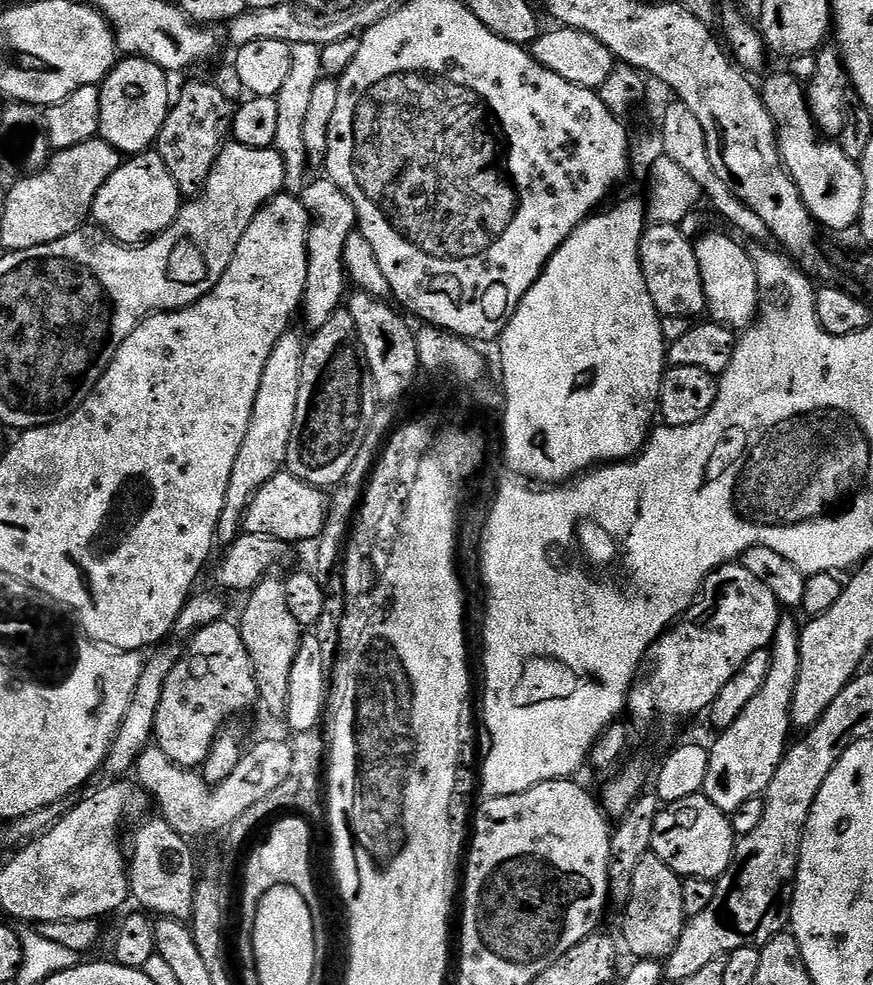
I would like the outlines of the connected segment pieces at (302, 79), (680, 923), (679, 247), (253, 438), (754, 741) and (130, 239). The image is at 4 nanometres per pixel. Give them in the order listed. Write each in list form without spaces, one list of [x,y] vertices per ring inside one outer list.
[[[296,43],[291,48],[291,68],[286,83],[275,97],[278,102],[278,125],[273,147],[281,154],[287,170],[285,191],[289,195],[301,195],[306,183],[308,171],[308,155],[303,145],[303,123],[310,110],[314,86],[322,79],[321,47],[314,43]]]
[[[648,855],[638,862],[634,870],[634,886],[630,886],[630,902],[622,909],[624,920],[624,944],[633,952],[636,960],[667,961],[668,955],[678,946],[682,930],[689,919],[682,910],[682,886],[684,880],[662,858]]]
[[[648,224],[640,243],[640,265],[646,278],[646,290],[650,290],[650,298],[654,298],[654,306],[661,317],[677,316],[692,322],[705,315],[708,299],[706,290],[702,290],[696,245],[689,236],[682,234],[680,227]]]
[[[289,330],[276,343],[270,354],[266,370],[262,374],[262,382],[258,386],[258,398],[254,402],[254,414],[250,416],[250,430],[246,430],[246,439],[242,441],[242,447],[238,450],[238,458],[234,461],[234,471],[230,473],[230,490],[226,490],[226,502],[222,506],[222,514],[218,518],[218,526],[216,527],[217,545],[231,546],[236,543],[236,537],[242,532],[246,510],[258,494],[258,490],[262,490],[262,486],[266,486],[266,482],[270,482],[270,478],[285,471],[288,451],[290,450],[290,438],[294,434],[294,422],[298,414],[298,394],[300,393],[305,347],[305,337],[300,337],[295,330]]]
[[[781,615],[774,630],[774,638],[770,645],[770,671],[766,674],[766,683],[763,684],[762,690],[758,690],[758,695],[746,705],[746,710],[742,710],[737,720],[729,728],[723,729],[717,735],[720,737],[710,744],[706,782],[702,794],[723,812],[730,814],[745,802],[763,797],[770,786],[770,778],[774,778],[784,753],[790,747],[788,732],[793,731],[792,703],[794,686],[798,686],[801,630],[801,625],[796,624],[792,616],[795,615]]]
[[[149,150],[125,159],[120,168],[114,170],[110,178],[106,178],[106,186],[102,186],[102,190],[98,190],[94,198],[91,219],[118,243],[139,246],[152,237],[163,234],[172,225],[181,207],[182,197],[170,170],[166,170],[166,162],[162,162],[162,158],[154,150]]]

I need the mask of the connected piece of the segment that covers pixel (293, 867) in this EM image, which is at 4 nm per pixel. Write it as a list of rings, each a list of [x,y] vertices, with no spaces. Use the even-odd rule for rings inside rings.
[[[288,816],[285,820],[277,819],[268,837],[253,850],[244,864],[244,885],[242,891],[248,895],[248,904],[238,904],[238,916],[248,916],[248,926],[254,922],[252,908],[258,910],[258,902],[268,892],[268,884],[276,886],[276,880],[284,884],[302,882],[314,875],[312,869],[312,828],[304,820],[296,816]]]

